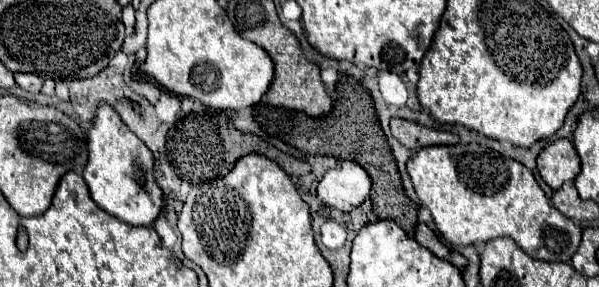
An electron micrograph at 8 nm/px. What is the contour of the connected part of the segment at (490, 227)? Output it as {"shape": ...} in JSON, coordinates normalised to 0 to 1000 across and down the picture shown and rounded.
{"shape":[[[711,509],[678,564],[678,592],[701,711],[718,732],[731,808],[758,857],[848,822],[895,906],[952,913],[968,850],[972,794],[918,711],[888,599],[811,509]]]}

